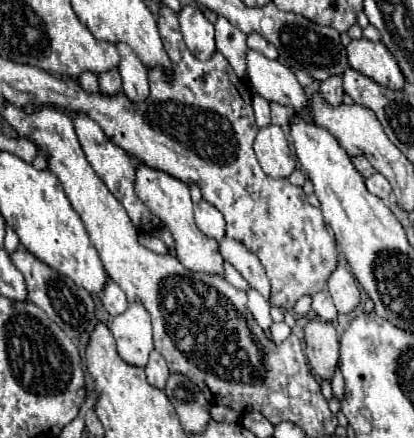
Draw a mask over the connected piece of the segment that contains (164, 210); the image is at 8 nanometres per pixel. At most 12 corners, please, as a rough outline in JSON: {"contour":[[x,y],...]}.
{"contour":[[139,163],[135,193],[169,227],[185,269],[223,275],[189,187]]}

